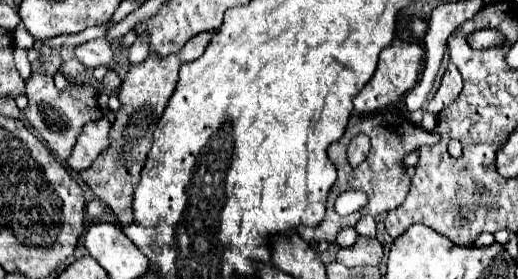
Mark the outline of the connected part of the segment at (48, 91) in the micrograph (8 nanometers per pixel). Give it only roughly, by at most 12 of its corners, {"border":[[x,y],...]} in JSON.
{"border":[[25,81],[25,117],[65,161],[83,125],[101,117],[95,87]]}

